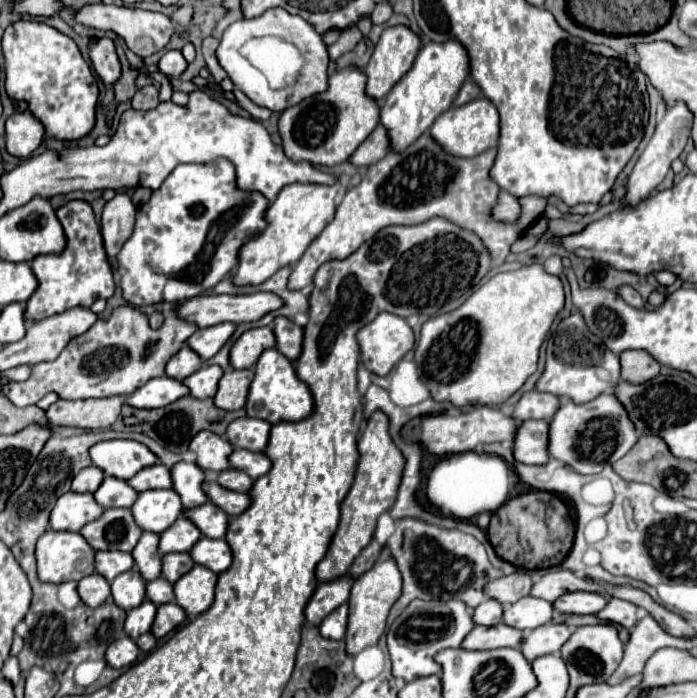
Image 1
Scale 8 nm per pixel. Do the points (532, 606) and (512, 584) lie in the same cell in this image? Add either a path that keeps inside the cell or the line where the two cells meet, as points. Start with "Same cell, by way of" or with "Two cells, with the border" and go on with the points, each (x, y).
Two cells, with the border (503, 606), (515, 603), (516, 601), (522, 599), (522, 597), (526, 597), (526, 595), (530, 594)

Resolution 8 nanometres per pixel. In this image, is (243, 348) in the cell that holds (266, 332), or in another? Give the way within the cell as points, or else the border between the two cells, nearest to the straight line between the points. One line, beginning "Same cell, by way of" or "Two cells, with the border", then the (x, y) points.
Same cell, by way of (241, 346)

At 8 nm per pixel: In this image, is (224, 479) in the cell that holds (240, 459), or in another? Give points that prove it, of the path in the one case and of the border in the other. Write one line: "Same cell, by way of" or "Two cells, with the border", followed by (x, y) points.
Two cells, with the border (230, 467), (234, 469), (239, 469), (240, 471), (244, 471), (244, 473), (247, 473), (253, 480)

